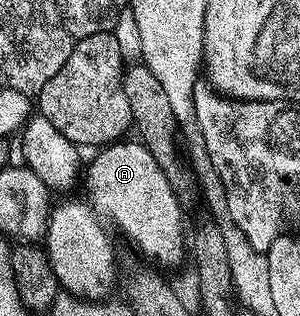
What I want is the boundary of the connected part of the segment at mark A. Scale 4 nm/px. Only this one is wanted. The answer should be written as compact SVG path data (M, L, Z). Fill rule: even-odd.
M119 140L116 142L110 143L108 146L103 146L101 149L97 151L98 154L94 159L89 159L88 165L84 170L84 178L86 174L86 194L90 197L90 206L86 202L81 202L80 199L74 198L71 202L62 202L53 207L50 212L50 219L48 220L48 224L46 225L46 233L44 235L44 249L46 252L46 259L48 260L48 264L52 268L52 272L56 276L56 280L58 281L59 287L67 295L81 298L83 300L102 300L107 297L106 294L110 289L114 286L114 246L110 243L110 238L106 235L106 230L102 227L102 222L98 219L98 214L103 214L106 218L111 218L112 221L118 225L118 230L123 234L124 237L127 238L128 241L131 242L132 245L135 246L136 249L139 250L140 253L143 254L146 258L151 258L154 262L159 262L162 266L174 266L178 261L181 260L182 254L184 258L184 230L182 234L182 206L183 203L180 201L177 194L174 193L174 189L172 188L172 184L168 180L168 176L165 172L160 168L160 164L156 164L156 156L152 156L152 152L148 152L148 148L142 145L141 141L133 140L134 142L130 142L131 140Z

